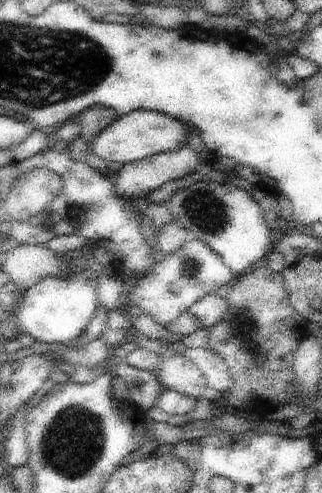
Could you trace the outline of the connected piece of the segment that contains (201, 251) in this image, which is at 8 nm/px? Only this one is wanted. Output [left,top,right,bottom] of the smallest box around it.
[128,237,236,326]

